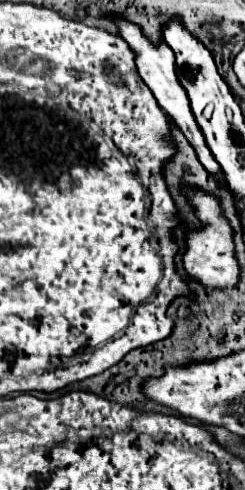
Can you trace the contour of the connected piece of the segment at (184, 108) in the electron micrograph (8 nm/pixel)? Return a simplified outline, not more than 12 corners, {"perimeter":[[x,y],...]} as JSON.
{"perimeter":[[112,16],[136,52],[138,74],[200,164],[224,178],[176,78],[174,52]]}

